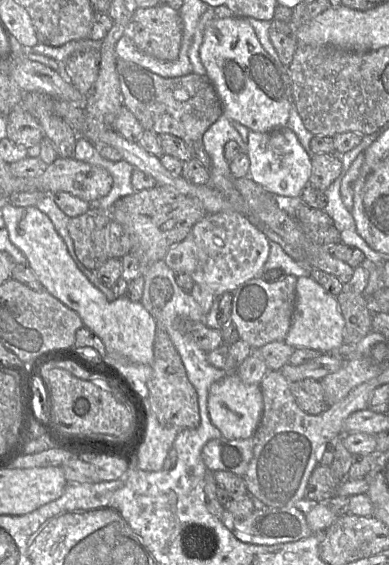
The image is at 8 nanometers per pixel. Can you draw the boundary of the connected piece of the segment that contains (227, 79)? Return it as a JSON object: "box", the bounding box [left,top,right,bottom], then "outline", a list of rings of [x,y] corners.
{"box":[200,17,293,132],"outline":[[[251,17],[215,18],[205,28],[200,47],[200,58],[221,100],[223,114],[231,121],[246,126],[249,130],[269,132],[287,126],[293,105],[292,81],[288,66],[275,60],[261,45],[253,27],[245,20]]]}

